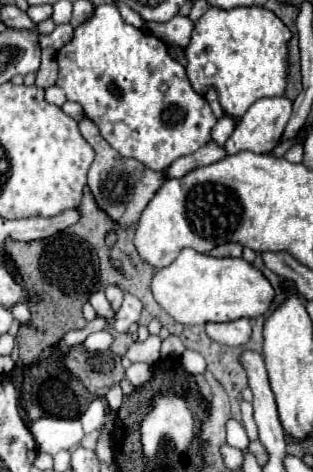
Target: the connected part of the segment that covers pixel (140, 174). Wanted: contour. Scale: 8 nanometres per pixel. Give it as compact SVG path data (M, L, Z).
M81 119L79 121L79 131L81 135L87 139L87 143L95 149L95 161L89 169L89 187L95 195L97 205L119 225L127 227L133 225L139 215L143 213L143 209L147 207L147 203L151 201L151 197L155 195L155 191L163 185L163 171L151 171L147 167L143 167L139 161L135 159L123 159L99 133L97 125L91 119Z

